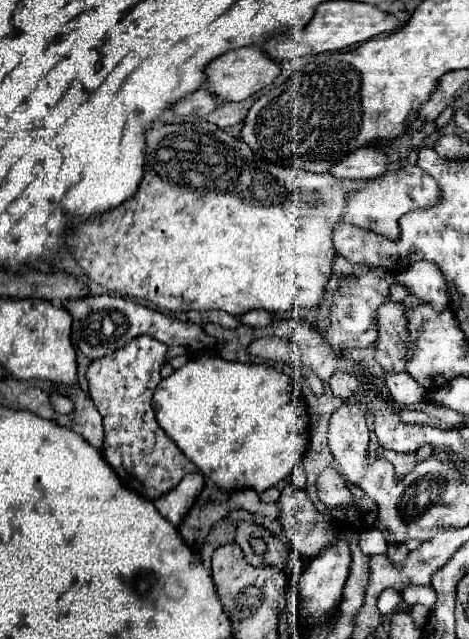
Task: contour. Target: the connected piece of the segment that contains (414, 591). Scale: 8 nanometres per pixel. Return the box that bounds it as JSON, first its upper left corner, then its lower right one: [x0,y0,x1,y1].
[401,586,437,610]

